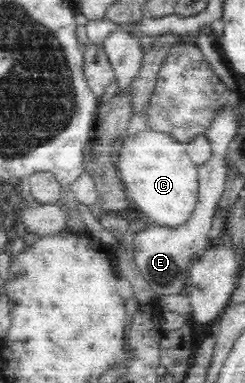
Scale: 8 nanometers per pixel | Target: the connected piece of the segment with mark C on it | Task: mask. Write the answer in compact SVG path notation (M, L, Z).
M150 126L133 132L126 130L116 138L111 155L113 155L113 167L123 184L127 199L132 206L144 211L148 215L148 220L154 225L179 227L192 216L197 203L198 165L189 156L185 140L177 140L170 132L155 130Z

